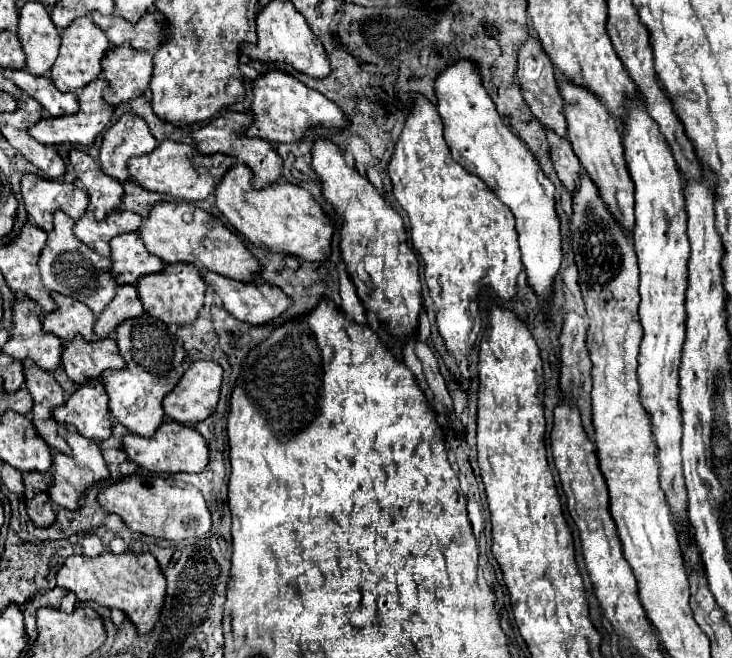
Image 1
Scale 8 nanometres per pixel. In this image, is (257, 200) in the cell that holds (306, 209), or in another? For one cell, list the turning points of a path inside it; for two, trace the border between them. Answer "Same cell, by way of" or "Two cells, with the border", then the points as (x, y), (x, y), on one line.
Same cell, by way of (291, 191)

